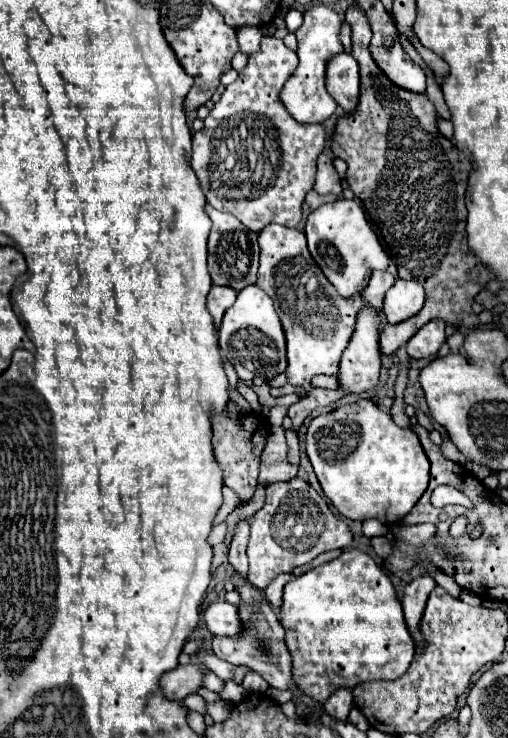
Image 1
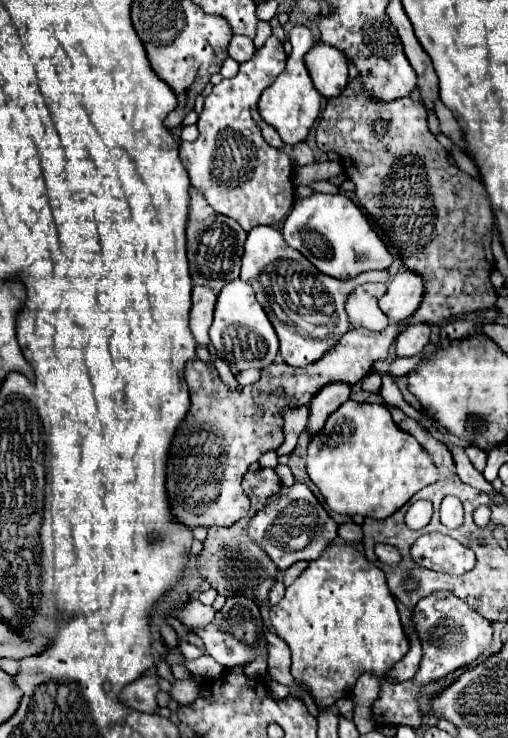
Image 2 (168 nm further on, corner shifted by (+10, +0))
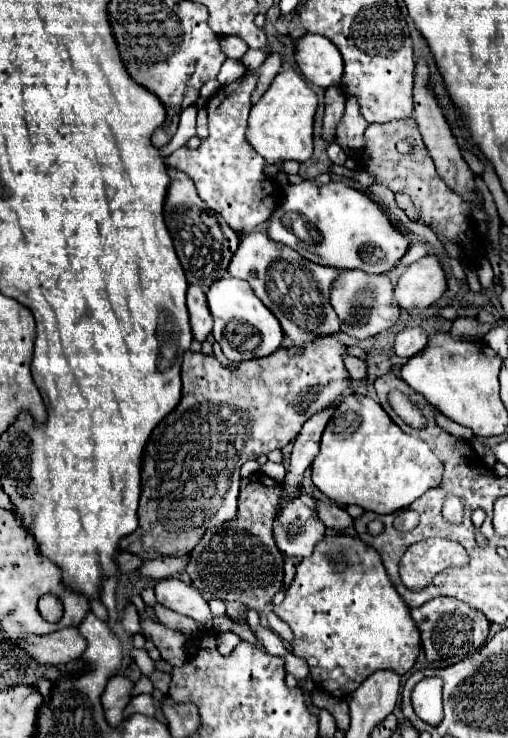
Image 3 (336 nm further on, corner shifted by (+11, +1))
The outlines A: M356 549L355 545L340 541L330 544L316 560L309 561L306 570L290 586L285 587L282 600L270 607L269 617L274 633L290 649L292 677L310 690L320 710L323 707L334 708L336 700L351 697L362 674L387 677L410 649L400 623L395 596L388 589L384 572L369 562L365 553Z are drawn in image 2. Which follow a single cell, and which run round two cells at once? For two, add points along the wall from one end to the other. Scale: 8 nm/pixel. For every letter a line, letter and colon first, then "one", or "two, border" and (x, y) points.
A: one

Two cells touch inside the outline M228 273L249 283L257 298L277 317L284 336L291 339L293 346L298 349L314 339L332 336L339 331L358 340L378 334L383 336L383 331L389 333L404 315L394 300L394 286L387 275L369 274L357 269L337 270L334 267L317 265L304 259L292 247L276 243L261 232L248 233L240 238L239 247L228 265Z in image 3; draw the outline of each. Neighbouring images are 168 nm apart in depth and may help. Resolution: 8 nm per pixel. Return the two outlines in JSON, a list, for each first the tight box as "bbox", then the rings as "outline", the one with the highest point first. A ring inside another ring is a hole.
[{"bbox":[228,232,340,349],"outline":[[[254,232],[240,238],[228,273],[249,283],[257,298],[277,317],[284,336],[291,339],[294,347],[300,349],[314,339],[340,331],[339,316],[329,303],[330,289],[340,270],[312,263],[292,247],[272,241],[265,233]]]},{"bbox":[329,269,404,340],"outline":[[[357,269],[340,270],[331,286],[329,303],[339,316],[340,331],[358,340],[378,334],[383,336],[383,331],[389,333],[404,315],[394,300],[394,286],[387,275],[369,274]]]}]

